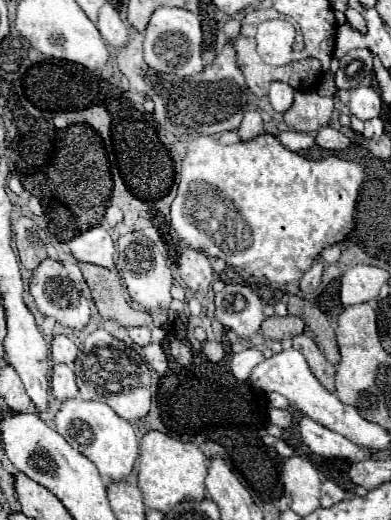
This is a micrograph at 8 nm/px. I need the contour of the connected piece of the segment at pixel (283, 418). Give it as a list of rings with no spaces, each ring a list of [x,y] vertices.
[[[271,408],[269,410],[269,420],[273,424],[277,424],[279,428],[287,428],[291,424],[291,414],[289,410],[277,410],[277,408]]]

